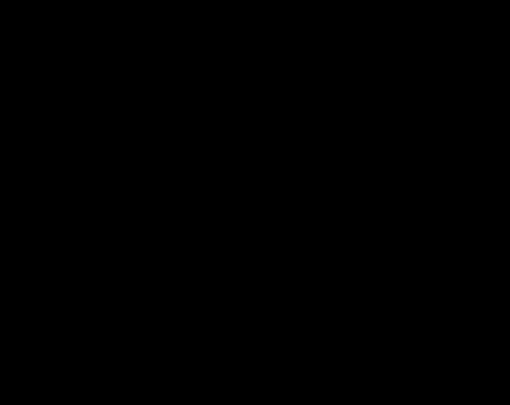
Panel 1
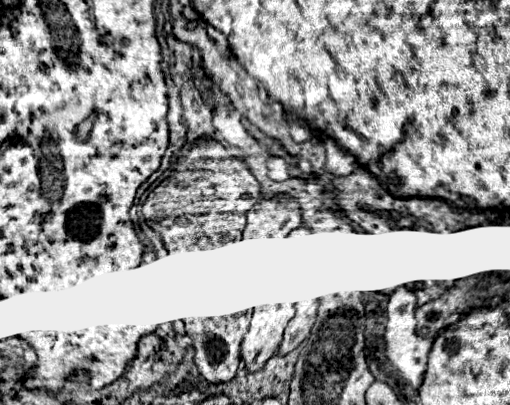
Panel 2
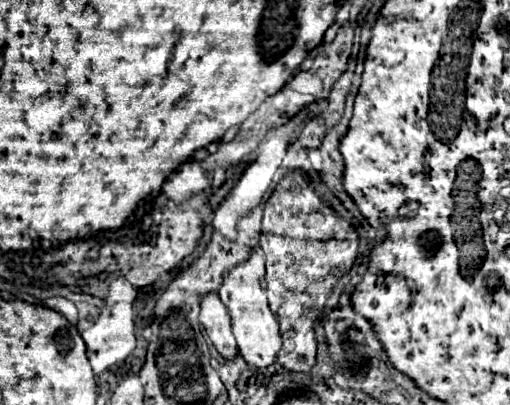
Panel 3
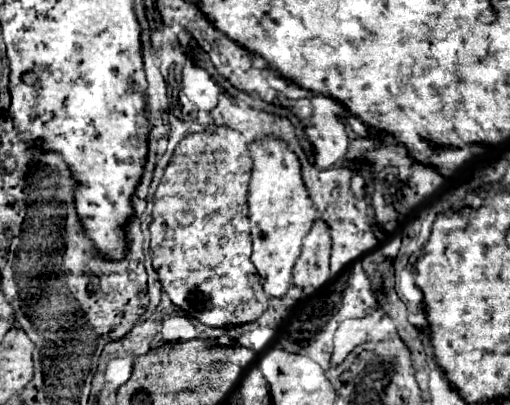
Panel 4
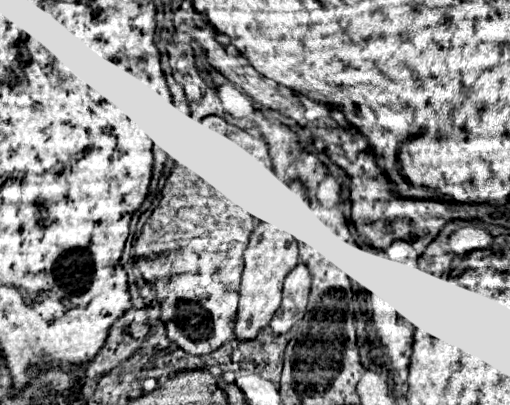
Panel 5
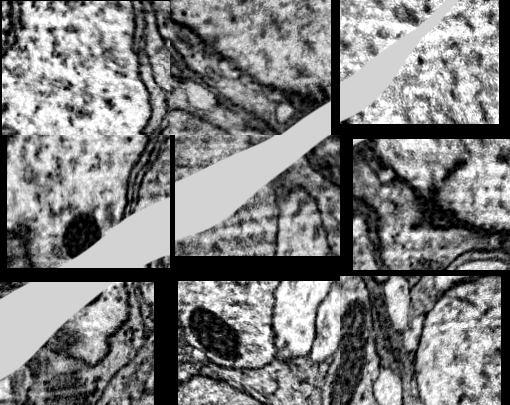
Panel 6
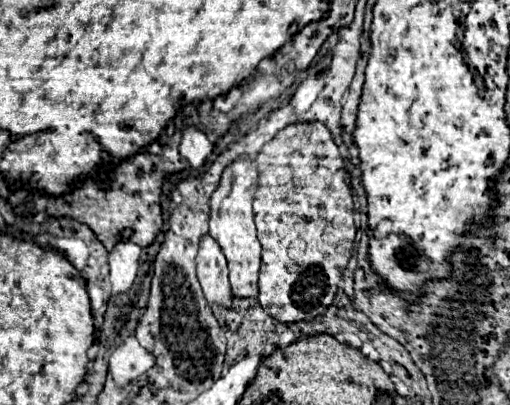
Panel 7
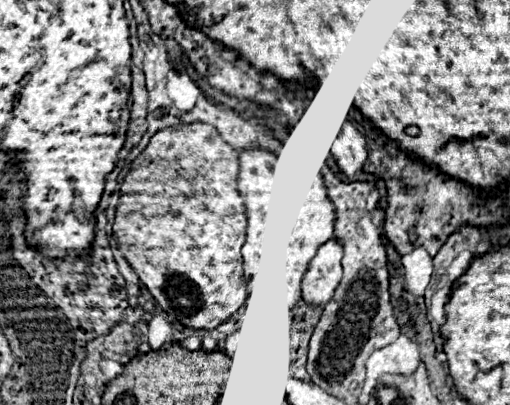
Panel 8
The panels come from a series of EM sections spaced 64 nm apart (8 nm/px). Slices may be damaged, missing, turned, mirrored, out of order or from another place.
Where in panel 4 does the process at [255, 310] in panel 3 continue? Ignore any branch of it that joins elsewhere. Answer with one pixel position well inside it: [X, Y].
[280, 213]

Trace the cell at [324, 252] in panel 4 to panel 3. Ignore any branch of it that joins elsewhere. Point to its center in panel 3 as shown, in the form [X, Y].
[212, 316]

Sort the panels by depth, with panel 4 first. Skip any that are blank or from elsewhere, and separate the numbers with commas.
4, 8, 7, 6, 5, 2, 3

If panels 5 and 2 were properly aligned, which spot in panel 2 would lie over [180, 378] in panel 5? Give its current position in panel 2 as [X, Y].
[202, 400]

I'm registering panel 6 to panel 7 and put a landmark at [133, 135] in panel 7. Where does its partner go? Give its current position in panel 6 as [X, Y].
[415, 158]

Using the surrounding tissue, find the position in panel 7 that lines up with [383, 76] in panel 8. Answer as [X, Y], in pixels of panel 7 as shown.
[148, 78]

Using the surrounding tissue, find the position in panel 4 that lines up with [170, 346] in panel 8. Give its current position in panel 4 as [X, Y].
[184, 348]

